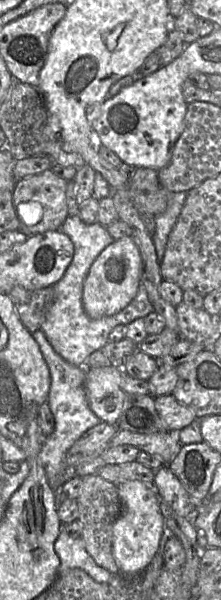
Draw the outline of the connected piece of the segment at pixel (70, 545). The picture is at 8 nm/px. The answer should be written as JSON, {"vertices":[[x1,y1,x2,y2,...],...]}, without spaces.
{"vertices":[[62,523,60,533,54,543,54,551,60,559,58,575,73,568,80,568,99,583,109,582,115,575,99,566,86,551,82,537,70,537,63,530]]}

